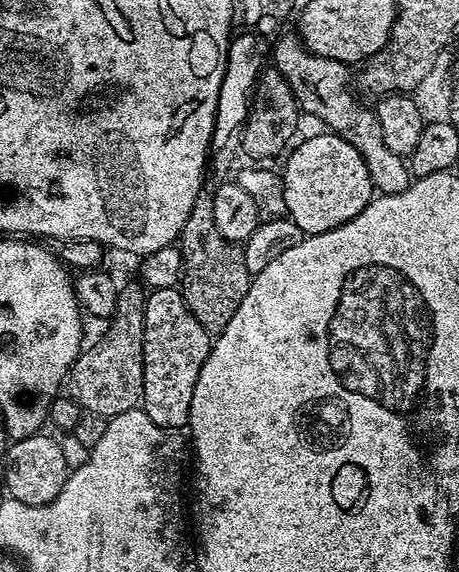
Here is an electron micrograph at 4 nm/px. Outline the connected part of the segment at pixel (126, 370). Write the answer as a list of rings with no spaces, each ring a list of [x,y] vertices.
[[[140,281],[129,282],[122,285],[117,292],[117,303],[111,317],[110,325],[105,330],[105,335],[98,342],[93,342],[84,347],[77,355],[76,362],[69,372],[68,381],[73,382],[71,397],[81,405],[82,411],[94,414],[103,419],[111,419],[128,410],[136,410],[142,405],[141,393],[143,392],[143,328],[145,327],[145,299],[147,290]]]

